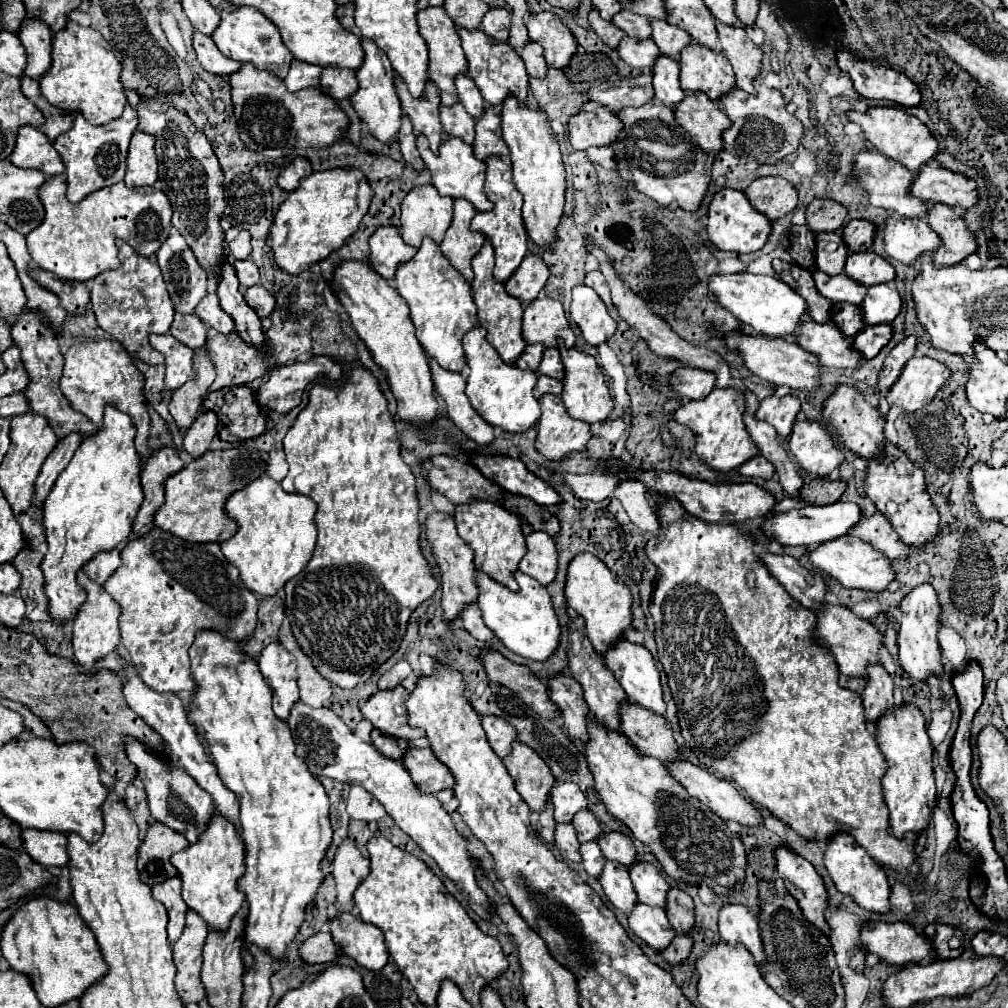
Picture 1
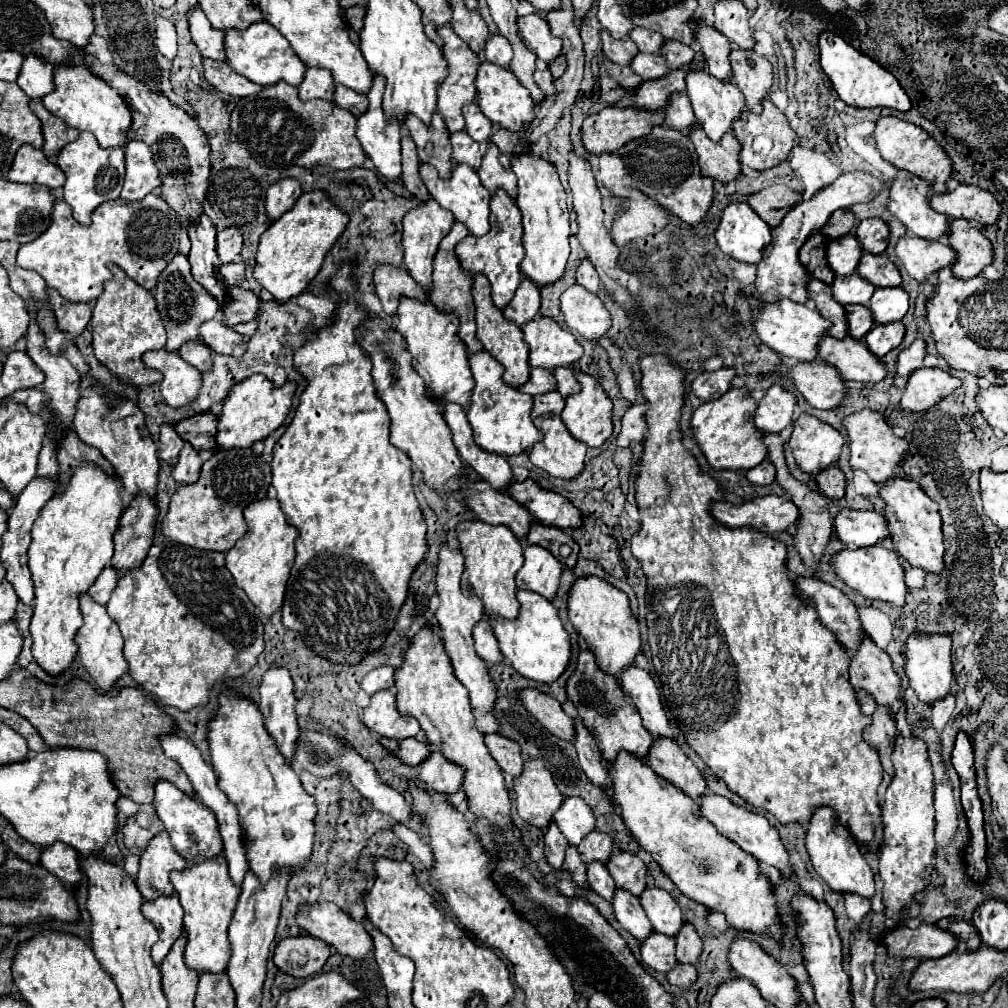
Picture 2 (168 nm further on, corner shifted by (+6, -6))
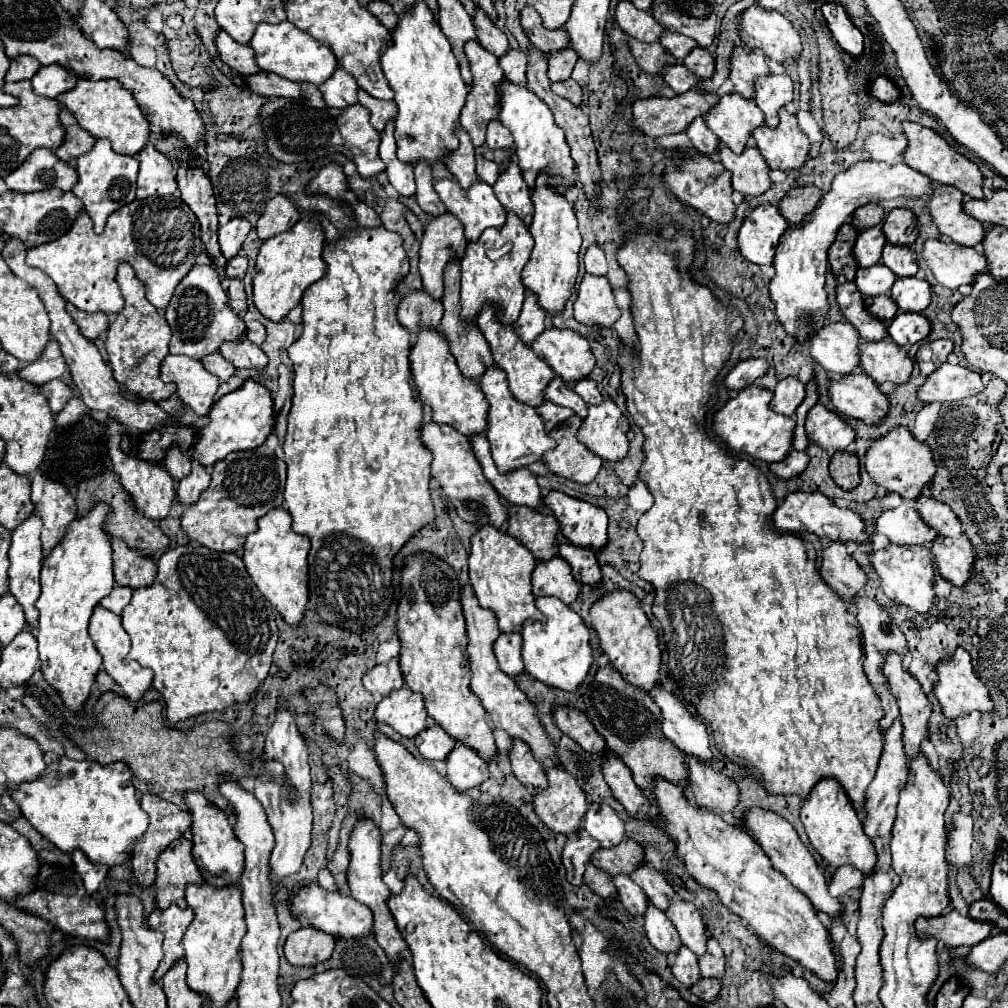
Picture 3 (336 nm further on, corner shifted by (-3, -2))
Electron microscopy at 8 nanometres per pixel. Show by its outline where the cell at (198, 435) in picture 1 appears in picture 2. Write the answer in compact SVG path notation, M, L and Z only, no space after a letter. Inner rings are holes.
M184 446L178 464L172 468L172 476L178 484L194 484L200 476L200 468L202 468L200 454L190 446Z

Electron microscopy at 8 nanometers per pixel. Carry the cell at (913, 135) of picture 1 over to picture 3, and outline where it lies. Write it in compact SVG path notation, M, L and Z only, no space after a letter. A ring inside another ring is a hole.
M903 122L903 134L907 138L907 148L903 150L903 162L907 166L917 168L921 174L929 176L933 182L955 186L969 198L983 198L983 190L981 190L983 174L979 172L977 164L969 162L965 156L961 156L957 150L953 150L945 138L941 138L935 130L925 128L917 122Z

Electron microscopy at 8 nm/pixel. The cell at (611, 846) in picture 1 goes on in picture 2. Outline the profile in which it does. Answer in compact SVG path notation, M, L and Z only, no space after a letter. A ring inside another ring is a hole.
M616 852L612 854L612 862L608 862L608 872L616 880L618 888L628 890L634 896L640 896L646 890L646 864L630 854L630 852Z

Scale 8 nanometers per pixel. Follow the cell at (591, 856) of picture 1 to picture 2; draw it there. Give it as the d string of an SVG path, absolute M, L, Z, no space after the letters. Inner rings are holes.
M600 864L588 866L588 882L590 882L590 888L592 888L596 894L600 894L602 898L606 898L608 902L614 900L616 882L610 878L606 866L600 866Z

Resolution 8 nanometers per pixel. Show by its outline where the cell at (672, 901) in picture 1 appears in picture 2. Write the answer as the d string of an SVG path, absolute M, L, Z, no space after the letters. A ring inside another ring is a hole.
M684 924L680 930L680 936L676 936L676 958L682 964L698 964L702 954L702 940L696 934L692 924Z

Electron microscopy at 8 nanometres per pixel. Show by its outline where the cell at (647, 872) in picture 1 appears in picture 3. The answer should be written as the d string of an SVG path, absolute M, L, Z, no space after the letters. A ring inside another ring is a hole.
M677 900L677 902L673 902L673 906L669 906L669 910L665 910L665 914L673 922L673 926L677 928L681 942L687 948L691 948L697 956L701 956L705 952L707 932L705 932L701 912L695 908L695 904L685 902L685 900Z

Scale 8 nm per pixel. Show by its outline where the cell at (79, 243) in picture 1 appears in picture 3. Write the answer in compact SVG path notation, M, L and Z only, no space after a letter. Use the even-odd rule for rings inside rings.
M175 196L169 198L145 198L145 200L133 200L129 206L123 206L121 210L115 210L105 224L103 234L95 234L91 226L91 218L87 216L85 210L77 216L77 222L69 228L69 234L63 234L57 238L57 242L49 242L49 246L37 246L37 250L27 252L27 262L29 266L35 266L43 270L59 288L61 296L75 304L79 310L85 312L105 312L105 314L117 314L123 308L121 292L115 282L117 266L121 260L127 260L137 278L143 280L143 286L147 290L147 300L157 306L157 310L165 310L175 286L179 280L189 272L189 268L195 264L195 258L203 252L203 242L201 242L201 230L195 214L189 210L189 206Z

